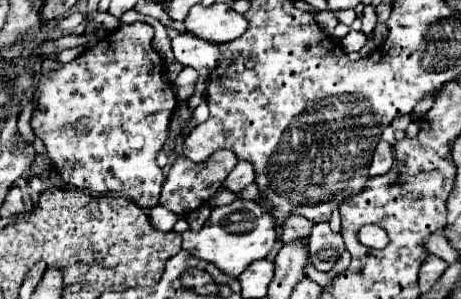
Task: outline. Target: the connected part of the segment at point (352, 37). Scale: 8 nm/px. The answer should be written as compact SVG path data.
M350 31L344 39L342 39L342 45L344 45L344 49L348 51L348 53L352 53L352 51L360 51L362 47L364 47L364 43L366 43L366 35L364 33L356 33L356 31Z

